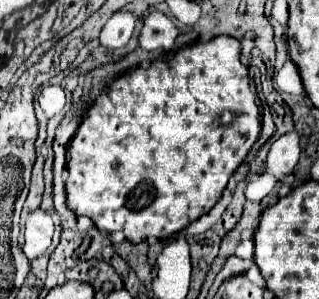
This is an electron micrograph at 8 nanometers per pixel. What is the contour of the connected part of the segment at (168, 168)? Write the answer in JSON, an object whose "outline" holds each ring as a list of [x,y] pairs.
{"outline":[[[217,36],[205,44],[185,46],[177,52],[167,54],[165,58],[155,60],[147,68],[137,68],[137,70],[113,80],[107,86],[107,90],[103,90],[95,98],[95,104],[91,106],[91,110],[87,112],[87,116],[83,118],[83,122],[79,124],[79,128],[71,140],[71,154],[67,154],[67,170],[69,170],[69,176],[65,182],[67,206],[79,216],[81,214],[89,216],[93,220],[93,224],[99,228],[99,232],[111,234],[111,232],[119,230],[133,244],[139,244],[141,240],[147,240],[147,238],[159,238],[159,240],[171,238],[177,232],[185,230],[189,224],[193,224],[199,216],[207,214],[215,206],[215,202],[221,198],[231,174],[245,160],[251,146],[259,138],[259,132],[261,132],[259,108],[255,102],[255,94],[251,90],[251,80],[249,80],[247,68],[241,64],[241,44],[231,36]]]}

